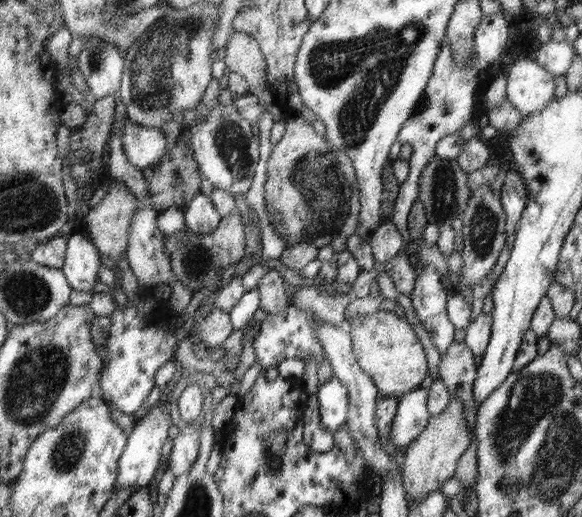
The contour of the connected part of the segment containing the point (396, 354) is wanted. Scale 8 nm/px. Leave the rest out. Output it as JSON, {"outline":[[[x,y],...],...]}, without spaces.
{"outline":[[[377,311],[370,315],[361,315],[360,317],[347,318],[345,313],[345,323],[348,324],[349,335],[351,335],[352,348],[354,350],[357,362],[361,370],[368,374],[379,389],[383,397],[402,397],[408,392],[415,390],[427,376],[427,360],[423,346],[415,334],[415,330],[403,320],[403,316],[396,315],[391,311]]]}

